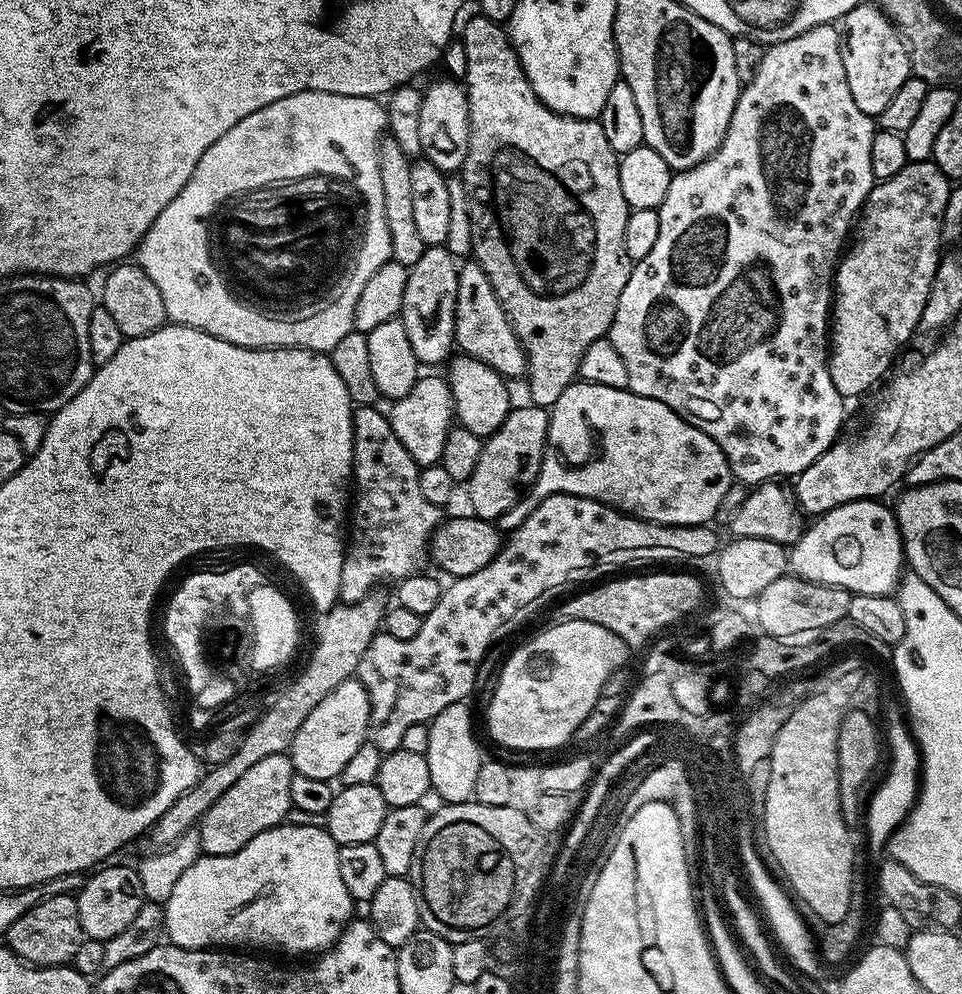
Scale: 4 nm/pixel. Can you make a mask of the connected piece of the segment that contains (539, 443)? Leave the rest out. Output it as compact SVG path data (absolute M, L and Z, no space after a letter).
M513 407L506 422L502 422L496 433L483 441L478 464L474 466L474 472L466 482L468 500L472 503L471 515L480 520L495 522L500 515L510 512L521 499L520 491L524 487L525 491L536 479L548 437L549 409L527 407Z

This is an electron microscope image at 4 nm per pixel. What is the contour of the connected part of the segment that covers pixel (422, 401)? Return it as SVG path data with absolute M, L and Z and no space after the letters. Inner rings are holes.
M421 375L410 390L410 394L406 394L406 398L395 401L391 408L392 429L394 434L398 434L398 442L406 446L406 454L410 454L413 465L429 468L431 464L438 464L442 446L446 446L448 431L454 426L452 391L448 389L447 379L443 375Z

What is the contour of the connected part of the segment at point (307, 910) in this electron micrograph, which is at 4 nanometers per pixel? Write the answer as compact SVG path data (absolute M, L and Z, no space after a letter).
M285 822L258 834L258 838L250 838L250 842L234 854L201 855L178 879L169 900L162 905L167 939L179 948L232 950L244 946L240 944L249 944L252 950L269 948L288 956L326 952L354 916L352 895L342 883L342 874L338 870L339 853L340 845L334 842L327 827Z

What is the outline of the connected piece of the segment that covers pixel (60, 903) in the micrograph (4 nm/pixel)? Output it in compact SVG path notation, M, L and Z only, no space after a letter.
M75 895L48 896L40 900L38 906L26 910L6 934L9 950L19 960L35 964L38 968L58 968L71 965L78 946L86 939L78 922L78 906Z

